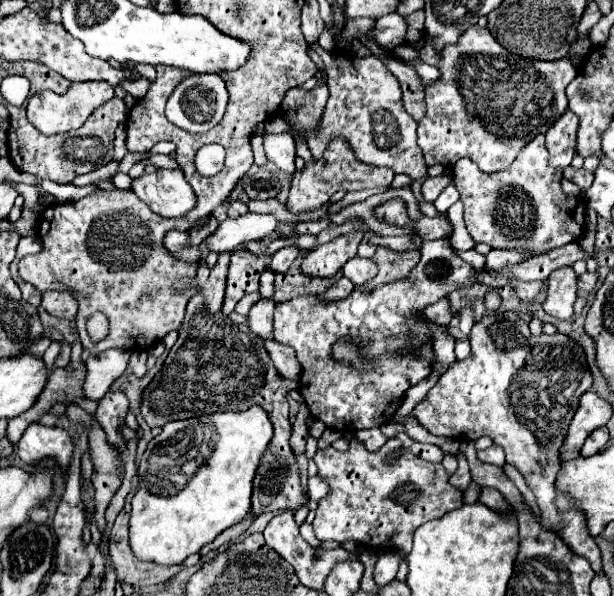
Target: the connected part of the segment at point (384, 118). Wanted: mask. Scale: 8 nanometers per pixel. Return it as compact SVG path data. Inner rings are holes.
M318 46L318 54L326 64L330 98L326 102L318 132L306 138L312 156L322 156L328 140L334 136L344 136L358 160L372 166L388 166L396 174L408 174L412 180L424 180L426 162L416 144L418 122L404 110L402 92L396 76L386 70L386 66L376 58L356 58L350 50L324 52Z

